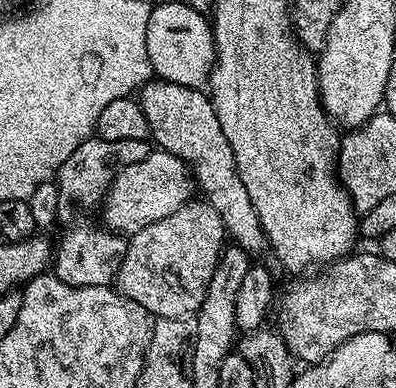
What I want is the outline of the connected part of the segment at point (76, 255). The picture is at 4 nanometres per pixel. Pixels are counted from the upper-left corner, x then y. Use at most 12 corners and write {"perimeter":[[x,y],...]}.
{"perimeter":[[84,140],[58,170],[52,273],[76,288],[110,286],[126,255],[94,234],[112,180],[149,141]]}

